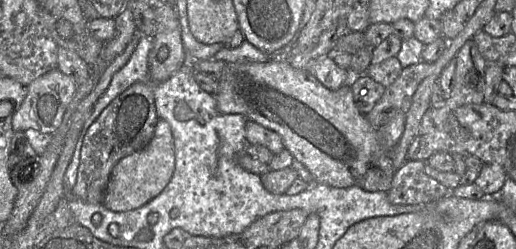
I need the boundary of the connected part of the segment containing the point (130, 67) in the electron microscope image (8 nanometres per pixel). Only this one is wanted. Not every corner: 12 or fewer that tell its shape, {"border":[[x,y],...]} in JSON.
{"border":[[140,36],[128,62],[113,75],[83,129],[133,83],[149,81],[153,40]]}

